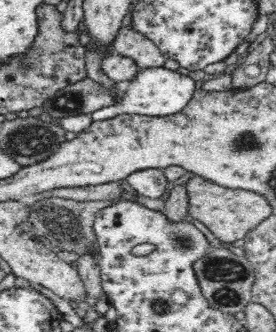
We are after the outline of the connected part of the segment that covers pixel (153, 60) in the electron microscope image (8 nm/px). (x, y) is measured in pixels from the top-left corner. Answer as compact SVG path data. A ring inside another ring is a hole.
M132 25L124 26L118 32L113 52L132 58L139 69L163 67L166 58L159 47L144 34L137 32Z

